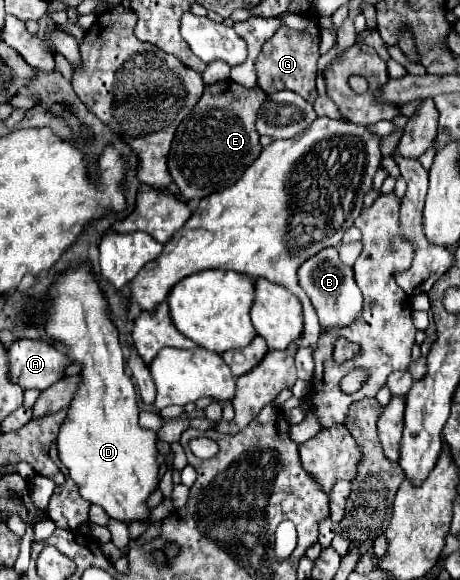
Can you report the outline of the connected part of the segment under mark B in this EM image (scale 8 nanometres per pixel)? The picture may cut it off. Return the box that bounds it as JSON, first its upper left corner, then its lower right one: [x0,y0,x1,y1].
[299,248,363,330]

